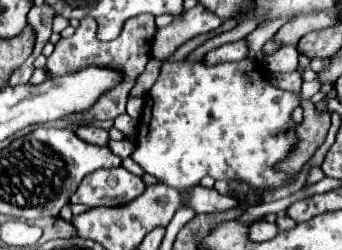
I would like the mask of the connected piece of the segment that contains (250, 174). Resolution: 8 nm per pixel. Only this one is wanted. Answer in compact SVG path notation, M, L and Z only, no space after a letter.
M247 59L237 63L219 63L215 67L203 65L201 61L165 63L159 79L145 97L145 109L135 141L137 147L131 159L143 167L145 173L151 173L179 191L199 183L205 175L225 181L243 179L261 191L279 187L289 181L289 175L275 171L273 165L287 157L295 145L295 123L291 121L291 111L299 107L303 99L320 91L321 86L321 82L313 80L303 81L300 93L277 89L265 79L265 67Z

